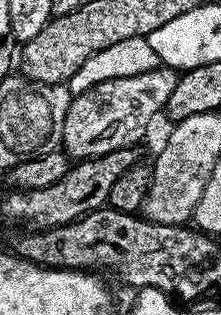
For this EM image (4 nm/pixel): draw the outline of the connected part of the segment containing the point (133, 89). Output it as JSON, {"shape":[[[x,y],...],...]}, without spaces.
{"shape":[[[161,67],[151,69],[142,75],[126,75],[118,79],[106,79],[86,91],[73,96],[70,107],[66,111],[66,123],[62,127],[62,149],[69,158],[76,161],[91,161],[93,157],[101,157],[110,151],[130,149],[139,146],[139,141],[148,133],[152,120],[168,108],[168,100],[176,86],[177,70]]]}

